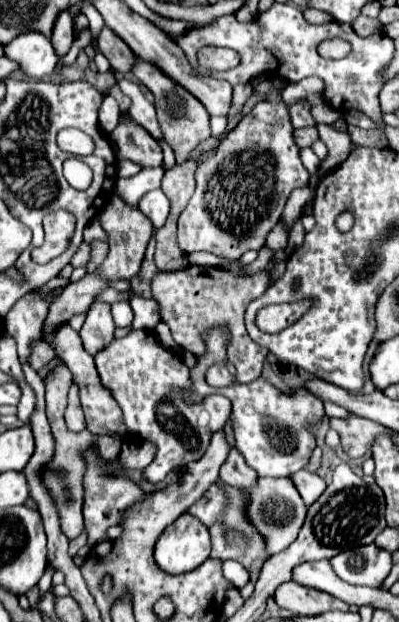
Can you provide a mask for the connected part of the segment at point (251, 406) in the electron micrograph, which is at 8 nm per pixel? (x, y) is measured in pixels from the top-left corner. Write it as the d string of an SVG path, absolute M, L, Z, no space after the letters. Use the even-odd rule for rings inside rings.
M210 330L204 334L206 354L198 358L198 364L190 370L194 386L190 392L180 392L188 402L198 402L208 394L222 394L232 402L232 426L236 434L236 448L244 456L246 464L258 472L258 476L288 476L302 470L314 448L316 438L314 432L320 426L320 418L324 416L322 400L314 398L310 392L296 388L294 396L284 396L264 378L258 378L250 384L232 384L224 388L208 386L206 370L218 362L226 362L226 342L228 334L224 330Z

